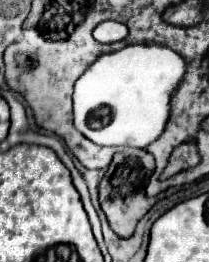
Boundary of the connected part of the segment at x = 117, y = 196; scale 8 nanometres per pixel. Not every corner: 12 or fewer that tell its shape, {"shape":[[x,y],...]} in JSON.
{"shape":[[113,156],[99,200],[111,230],[129,238],[153,206],[145,194],[153,156]]}

